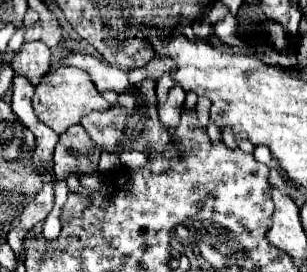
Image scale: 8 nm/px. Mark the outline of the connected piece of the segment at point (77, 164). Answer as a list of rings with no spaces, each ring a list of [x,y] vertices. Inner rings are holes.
[[[72,125],[66,133],[60,135],[60,141],[54,151],[54,173],[56,181],[66,181],[76,171],[94,171],[98,169],[100,149],[92,143],[82,125]]]

